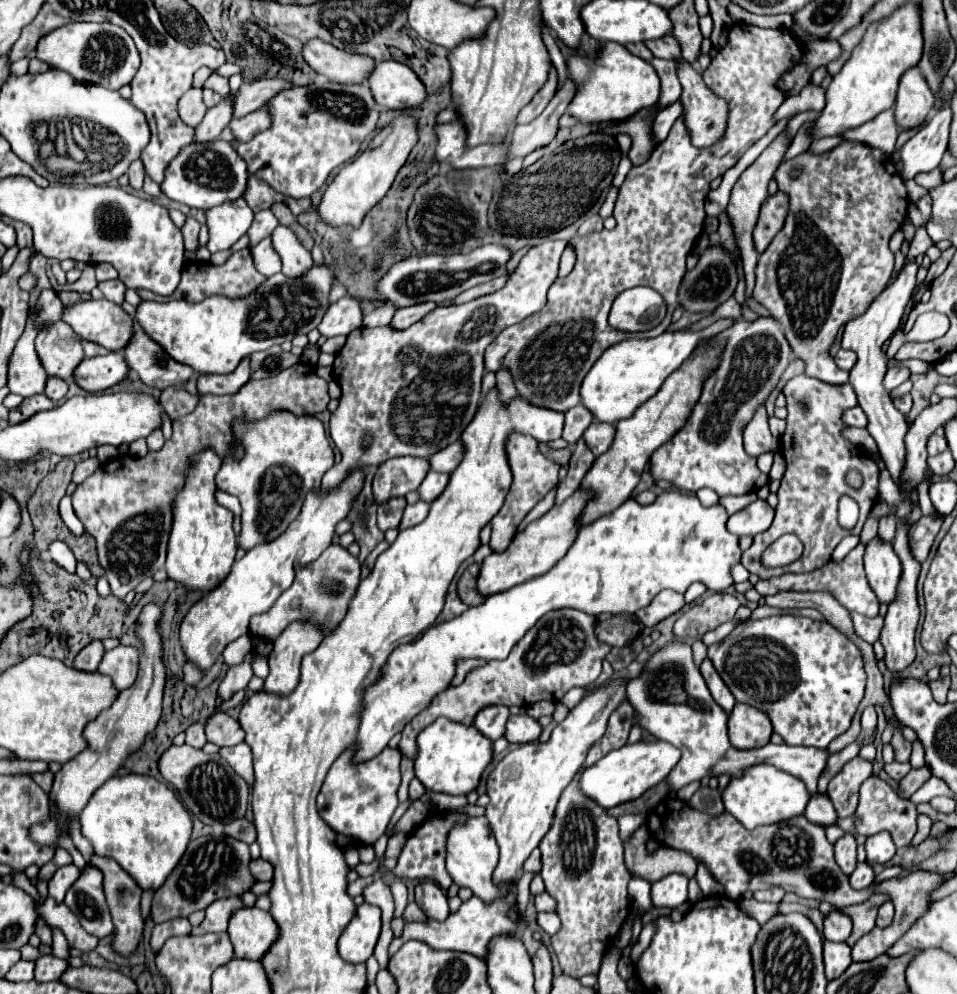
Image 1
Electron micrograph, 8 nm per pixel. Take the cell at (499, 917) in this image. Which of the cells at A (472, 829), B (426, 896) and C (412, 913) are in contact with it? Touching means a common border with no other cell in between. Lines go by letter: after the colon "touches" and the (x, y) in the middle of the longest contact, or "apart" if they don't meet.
A: touches (496, 900)
B: touches (438, 920)
C: touches (416, 921)

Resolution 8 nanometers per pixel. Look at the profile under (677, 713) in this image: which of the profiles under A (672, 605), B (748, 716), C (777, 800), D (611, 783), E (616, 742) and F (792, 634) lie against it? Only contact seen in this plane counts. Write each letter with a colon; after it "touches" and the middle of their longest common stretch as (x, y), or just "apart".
A: apart
B: touches (737, 747)
C: touches (778, 769)
D: touches (677, 750)
E: touches (631, 704)
F: touches (805, 745)

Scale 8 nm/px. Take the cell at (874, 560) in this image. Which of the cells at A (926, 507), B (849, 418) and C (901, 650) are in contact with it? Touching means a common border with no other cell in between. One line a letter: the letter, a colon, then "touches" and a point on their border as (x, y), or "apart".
A: apart
B: apart
C: touches (901, 570)

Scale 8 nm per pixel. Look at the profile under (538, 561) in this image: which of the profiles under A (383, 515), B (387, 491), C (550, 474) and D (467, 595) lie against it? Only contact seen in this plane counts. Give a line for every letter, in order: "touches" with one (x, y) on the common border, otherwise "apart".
A: apart
B: apart
C: touches (507, 547)
D: touches (475, 583)

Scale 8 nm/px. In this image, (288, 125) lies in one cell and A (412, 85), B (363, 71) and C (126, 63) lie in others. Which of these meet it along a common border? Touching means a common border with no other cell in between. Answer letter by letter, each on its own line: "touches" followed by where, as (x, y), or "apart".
A: touches (374, 97)
B: touches (341, 83)
C: apart

